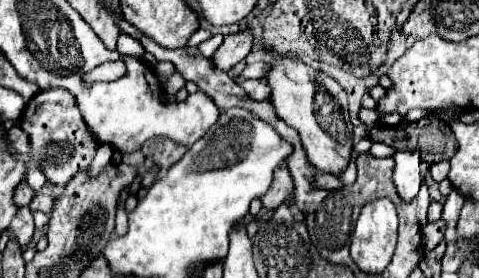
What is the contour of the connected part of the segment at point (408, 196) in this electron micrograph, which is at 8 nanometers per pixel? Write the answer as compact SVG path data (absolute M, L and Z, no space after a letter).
M396 151L394 159L394 175L392 181L402 201L412 201L418 195L422 185L420 175L420 153L418 151Z

